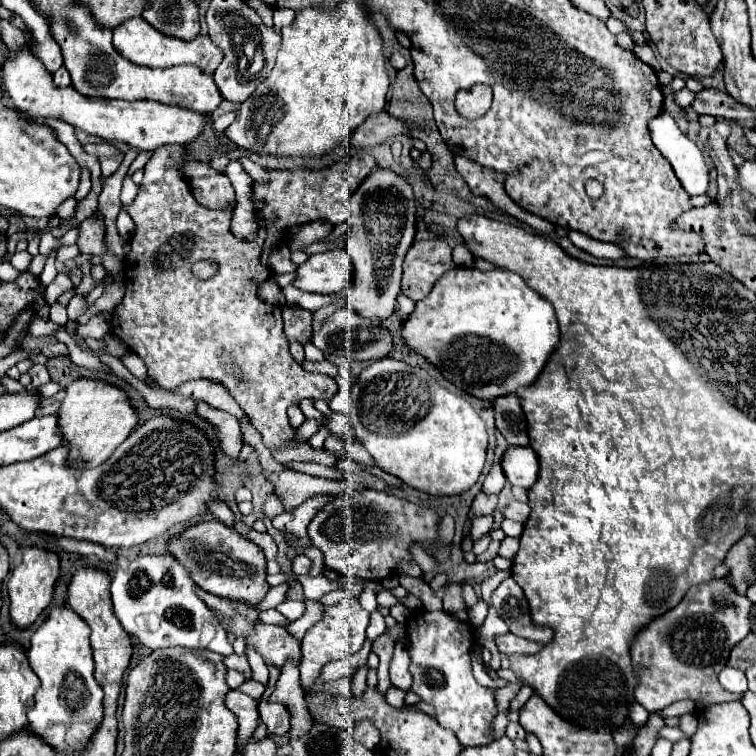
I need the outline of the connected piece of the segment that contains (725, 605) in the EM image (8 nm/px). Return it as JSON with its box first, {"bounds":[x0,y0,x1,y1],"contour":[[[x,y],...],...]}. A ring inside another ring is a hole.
{"bounds":[632,577,750,713],"contour":[[[728,577],[692,587],[678,607],[652,621],[632,643],[632,665],[640,679],[636,701],[650,713],[662,711],[680,699],[724,703],[742,695],[726,693],[718,683],[718,673],[726,667],[732,647],[750,633],[748,597],[734,591]]]}

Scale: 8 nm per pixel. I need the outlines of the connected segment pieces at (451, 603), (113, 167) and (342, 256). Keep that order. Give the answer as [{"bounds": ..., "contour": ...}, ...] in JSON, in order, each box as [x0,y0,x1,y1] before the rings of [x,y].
[{"bounds":[442,583,466,613],"contour":[[[450,583],[442,601],[444,601],[444,611],[448,611],[448,613],[456,613],[460,609],[466,609],[466,603],[464,603],[464,597],[462,597],[462,585]]]},{"bounds":[99,153,124,181],"contour":[[[123,153],[111,156],[110,158],[99,158],[101,165],[101,180],[104,181],[107,177],[115,173],[124,158]]]},{"bounds":[294,249,352,293],"contour":[[[346,249],[312,255],[296,269],[294,285],[310,293],[340,293],[352,283],[352,261]]]}]

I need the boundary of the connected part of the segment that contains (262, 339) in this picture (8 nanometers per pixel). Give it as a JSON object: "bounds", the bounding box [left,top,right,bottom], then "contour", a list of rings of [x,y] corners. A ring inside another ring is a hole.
{"bounds":[112,145,376,467],"contour":[[[166,145],[166,147],[158,147],[152,155],[152,159],[146,163],[144,167],[144,181],[140,185],[140,191],[136,195],[136,199],[130,203],[130,205],[122,205],[122,211],[126,211],[134,223],[136,223],[136,235],[130,239],[130,253],[126,255],[124,259],[124,269],[126,269],[126,293],[124,293],[124,299],[122,303],[112,311],[112,333],[118,335],[130,349],[132,353],[136,353],[144,363],[146,363],[146,369],[148,369],[148,377],[152,377],[160,387],[164,389],[174,389],[178,387],[180,383],[184,381],[192,381],[192,379],[212,379],[212,381],[218,381],[222,383],[230,393],[232,397],[236,399],[236,403],[250,415],[250,421],[254,425],[254,429],[262,435],[262,441],[264,445],[272,451],[272,457],[280,463],[290,463],[290,461],[302,461],[302,463],[320,463],[320,465],[328,465],[328,467],[336,467],[338,461],[334,455],[328,455],[328,451],[316,451],[312,449],[308,443],[298,443],[294,441],[294,429],[290,427],[288,423],[288,415],[286,415],[286,409],[292,405],[292,403],[298,403],[302,401],[304,397],[314,397],[314,399],[332,399],[336,393],[338,393],[338,383],[326,375],[316,375],[316,373],[308,373],[304,371],[288,353],[288,341],[284,337],[284,331],[282,331],[282,317],[281,308],[275,305],[266,305],[258,295],[256,295],[256,289],[266,281],[270,279],[272,271],[270,271],[270,265],[268,265],[268,257],[270,253],[282,245],[282,239],[284,239],[284,233],[294,227],[294,225],[304,225],[304,223],[310,223],[310,221],[330,221],[332,225],[340,225],[344,223],[348,217],[350,217],[350,209],[346,207],[346,199],[350,197],[350,193],[364,181],[364,177],[376,167],[376,161],[372,155],[364,153],[364,155],[354,155],[354,157],[346,157],[342,161],[336,161],[332,163],[330,167],[324,167],[324,169],[266,169],[266,175],[270,177],[268,181],[254,181],[252,185],[252,203],[254,203],[254,213],[256,213],[256,223],[258,223],[258,229],[256,229],[256,237],[252,241],[246,241],[246,239],[238,239],[232,235],[230,231],[230,215],[232,215],[232,209],[224,207],[224,209],[208,209],[204,205],[200,205],[196,199],[194,199],[194,193],[192,193],[192,187],[188,183],[188,179],[182,175],[182,165],[188,161],[188,151],[186,147],[178,147],[178,145]],[[200,259],[212,259],[220,265],[220,271],[216,277],[208,279],[208,281],[200,281],[192,275],[192,265]]]}

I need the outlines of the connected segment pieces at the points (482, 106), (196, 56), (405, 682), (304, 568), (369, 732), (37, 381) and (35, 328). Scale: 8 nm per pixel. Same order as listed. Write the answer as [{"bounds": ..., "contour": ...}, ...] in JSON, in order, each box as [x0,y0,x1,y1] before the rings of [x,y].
[{"bounds":[460,85,492,119],"contour":[[[474,85],[472,89],[460,91],[460,113],[466,119],[476,119],[490,109],[492,91],[486,85]]]},{"bounds":[112,17,222,75],"contour":[[[142,17],[128,19],[120,27],[114,27],[112,33],[114,33],[114,41],[112,43],[118,49],[118,53],[122,53],[126,59],[130,59],[136,65],[144,65],[144,67],[174,67],[174,65],[190,63],[190,65],[196,65],[202,71],[206,71],[206,75],[212,75],[214,69],[222,61],[222,51],[210,41],[208,35],[198,35],[198,39],[192,39],[192,41],[174,39],[174,37],[168,37],[168,35],[160,35],[160,31],[150,27],[150,23],[146,23],[146,19],[142,19]]]},{"bounds":[390,639,412,691],"contour":[[[400,639],[400,641],[396,641],[394,657],[390,663],[390,681],[394,687],[398,687],[402,691],[408,691],[412,685],[412,677],[408,673],[408,663],[410,663],[408,643],[406,643],[406,639]]]},{"bounds":[292,555,310,575],"contour":[[[298,555],[292,559],[292,571],[296,575],[306,575],[310,569],[310,559],[306,555]]]},{"bounds":[352,719,380,749],"contour":[[[362,719],[356,723],[356,731],[352,735],[354,741],[360,741],[368,749],[376,749],[380,743],[380,731],[374,729],[372,719]]]},{"bounds":[28,363,50,387],"contour":[[[34,363],[34,365],[30,367],[28,375],[32,377],[32,387],[40,387],[40,385],[44,385],[44,383],[50,381],[50,375],[48,375],[46,367],[44,367],[44,365],[38,365],[38,363]]]},{"bounds":[32,317,58,337],"contour":[[[36,317],[36,321],[32,323],[32,337],[44,337],[50,335],[52,331],[56,331],[58,325],[54,325],[50,319],[40,319]]]}]

